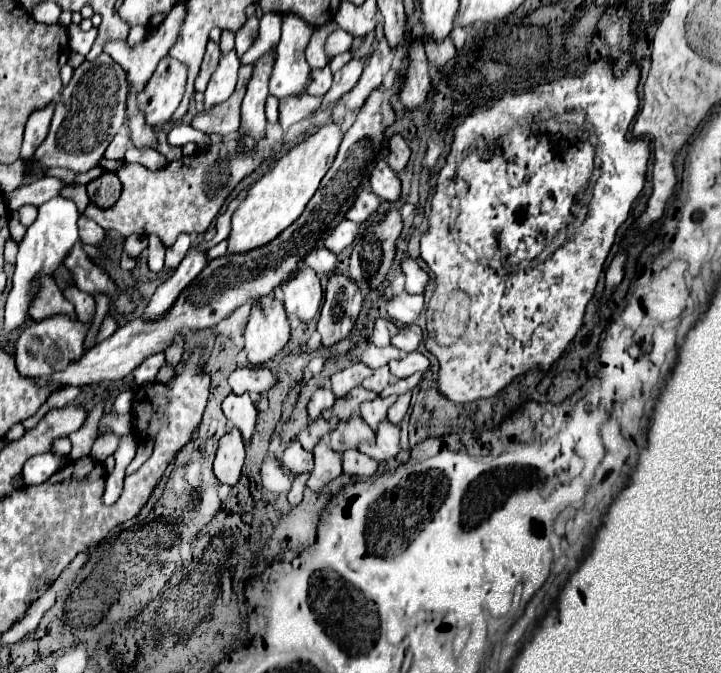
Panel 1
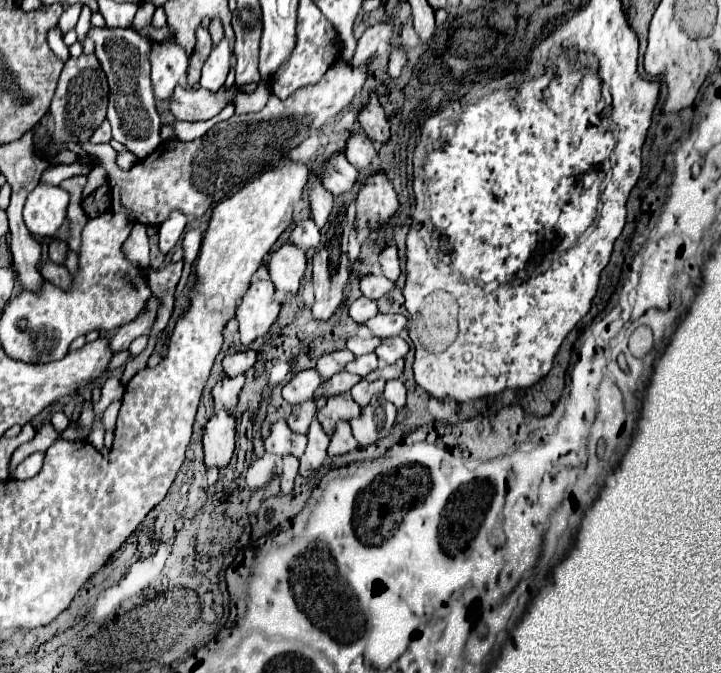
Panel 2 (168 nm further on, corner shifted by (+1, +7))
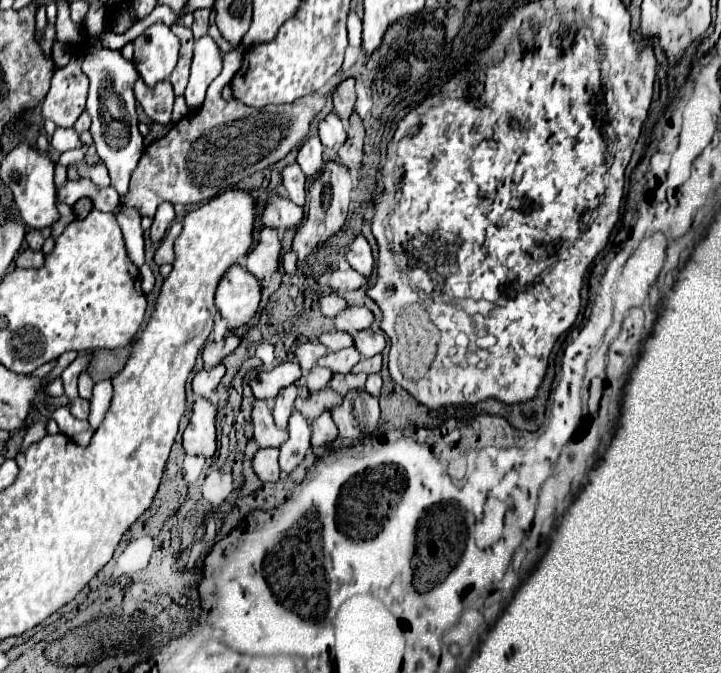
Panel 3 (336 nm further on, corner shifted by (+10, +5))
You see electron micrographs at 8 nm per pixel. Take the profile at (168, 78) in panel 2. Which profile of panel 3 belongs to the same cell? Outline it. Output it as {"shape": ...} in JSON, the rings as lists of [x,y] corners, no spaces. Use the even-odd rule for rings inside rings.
{"shape":[[[155,23],[147,27],[133,41],[133,45],[133,63],[147,85],[155,85],[157,81],[167,79],[169,73],[175,69],[179,55],[179,39],[167,25]]]}

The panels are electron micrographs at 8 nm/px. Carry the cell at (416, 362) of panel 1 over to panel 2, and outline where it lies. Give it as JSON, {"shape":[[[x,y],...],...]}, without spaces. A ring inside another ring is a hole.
{"shape":[[[394,337],[394,339],[382,339],[382,345],[376,349],[376,355],[380,361],[392,365],[398,359],[404,359],[408,351],[410,351],[410,345],[402,337]]]}

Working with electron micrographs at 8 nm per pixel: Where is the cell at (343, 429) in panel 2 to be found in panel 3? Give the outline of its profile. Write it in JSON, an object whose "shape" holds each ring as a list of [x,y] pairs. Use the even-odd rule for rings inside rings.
{"shape":[[[323,411],[317,419],[311,421],[311,445],[319,447],[319,445],[327,445],[331,441],[335,441],[337,437],[337,427],[329,415],[329,411]]]}

